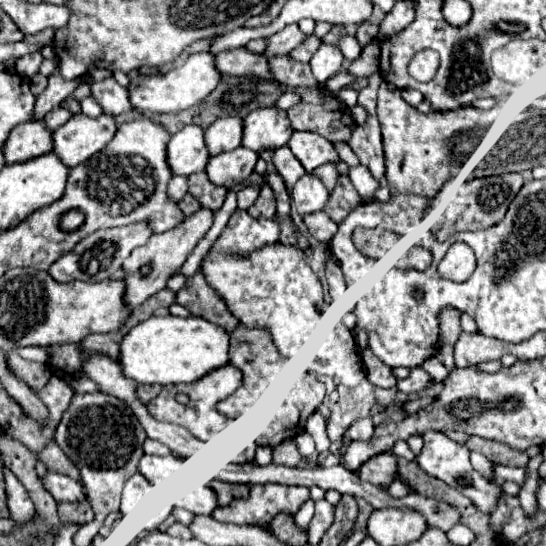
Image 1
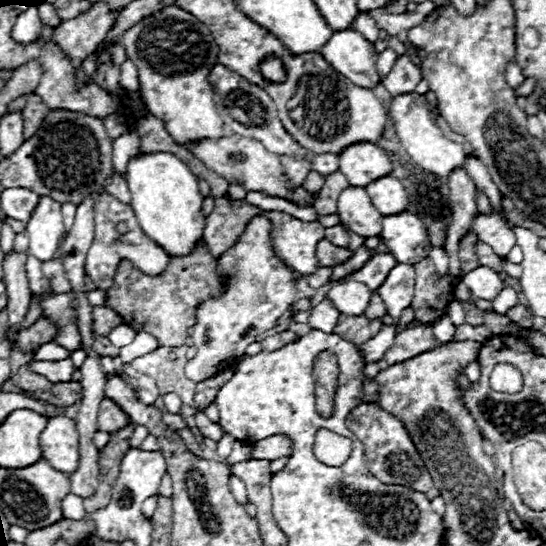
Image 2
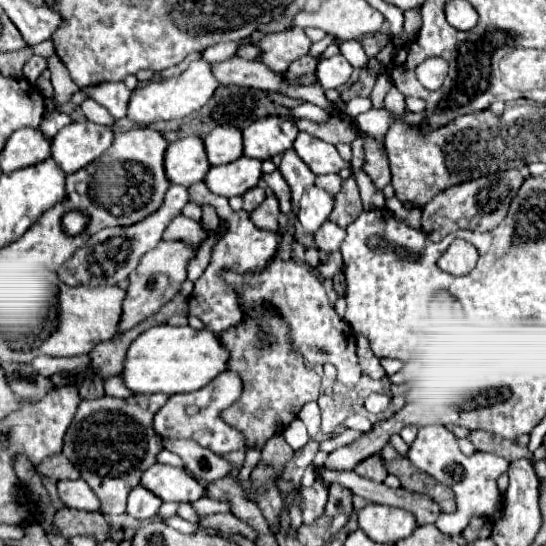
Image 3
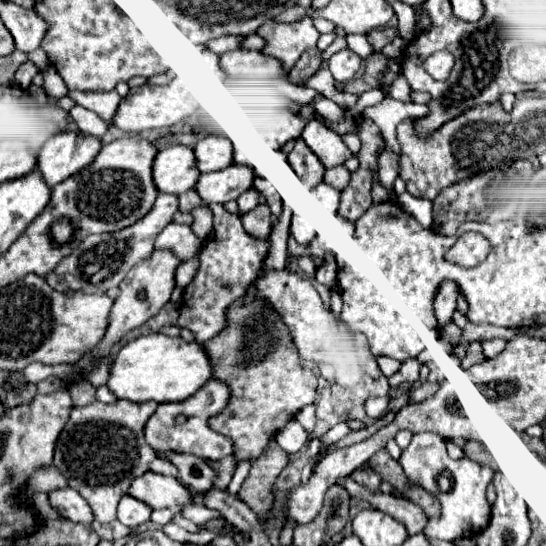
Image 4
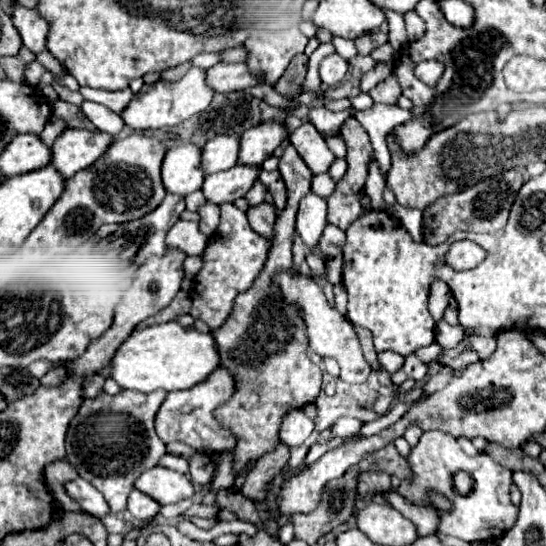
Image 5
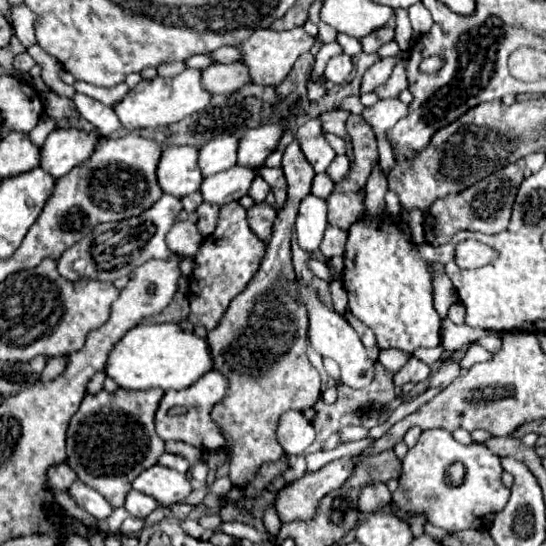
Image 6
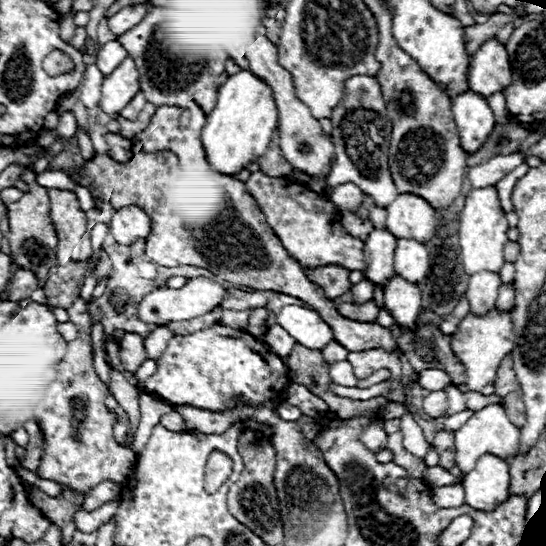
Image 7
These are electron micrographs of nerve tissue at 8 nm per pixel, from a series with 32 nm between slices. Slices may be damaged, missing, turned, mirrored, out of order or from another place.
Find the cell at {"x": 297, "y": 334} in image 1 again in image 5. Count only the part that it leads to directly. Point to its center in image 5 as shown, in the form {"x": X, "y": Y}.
{"x": 331, "y": 335}

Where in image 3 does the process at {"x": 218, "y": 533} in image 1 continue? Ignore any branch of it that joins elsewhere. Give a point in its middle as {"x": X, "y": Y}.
{"x": 228, "y": 523}

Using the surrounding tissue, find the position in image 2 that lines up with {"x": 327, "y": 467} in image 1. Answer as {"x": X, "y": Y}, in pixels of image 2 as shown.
{"x": 103, "y": 364}

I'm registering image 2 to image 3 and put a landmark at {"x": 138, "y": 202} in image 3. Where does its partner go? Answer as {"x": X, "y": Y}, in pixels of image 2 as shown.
{"x": 309, "y": 125}

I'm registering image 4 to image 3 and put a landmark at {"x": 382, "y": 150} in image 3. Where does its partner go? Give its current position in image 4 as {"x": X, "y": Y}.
{"x": 392, "y": 142}

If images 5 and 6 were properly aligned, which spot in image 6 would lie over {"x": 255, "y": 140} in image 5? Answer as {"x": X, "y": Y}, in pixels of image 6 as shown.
{"x": 258, "y": 139}

